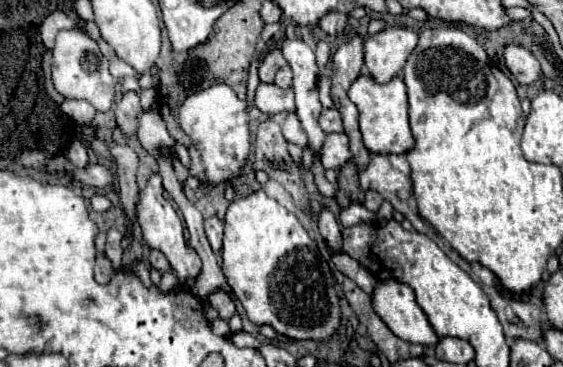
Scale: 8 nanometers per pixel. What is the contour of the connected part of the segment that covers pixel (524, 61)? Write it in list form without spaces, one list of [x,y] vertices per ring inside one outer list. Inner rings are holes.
[[[505,45],[505,51],[503,51],[503,61],[507,65],[507,69],[515,75],[515,79],[519,83],[533,83],[539,75],[541,75],[541,67],[539,67],[539,61],[535,59],[535,55],[521,47],[521,45]]]

